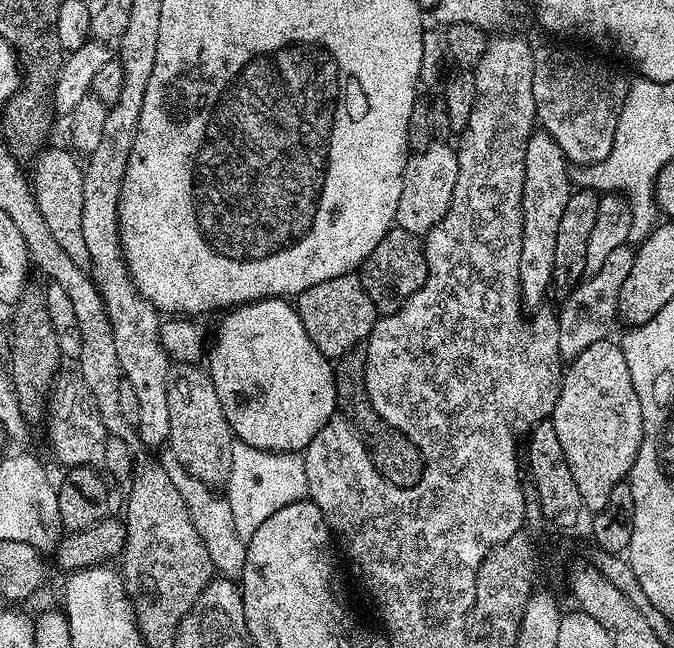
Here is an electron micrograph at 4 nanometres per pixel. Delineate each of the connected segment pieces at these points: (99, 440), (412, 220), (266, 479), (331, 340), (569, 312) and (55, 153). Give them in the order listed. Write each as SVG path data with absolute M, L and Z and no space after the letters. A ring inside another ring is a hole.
M72 376L57 379L52 385L46 409L48 442L57 462L64 464L65 469L100 466L109 434L106 426L102 426L102 417L98 415L98 406L94 406L94 398L90 398L90 390L86 390L83 380Z
M433 142L426 146L426 150L409 155L402 174L402 198L398 198L396 211L396 224L402 230L423 237L431 228L438 226L442 218L446 218L454 198L454 186L458 182L457 149L450 145L448 142Z
M239 442L232 446L232 469L226 485L226 499L233 511L234 527L246 542L282 506L305 499L308 494L306 466L303 455L295 452L263 452L249 444Z
M356 272L310 286L295 297L294 307L302 318L302 326L306 326L306 334L310 334L310 342L329 358L338 358L351 348L363 345L378 319L374 302L370 302L370 294L366 294Z
M625 246L606 257L606 262L594 273L585 275L574 291L563 297L564 305L558 308L556 321L558 322L558 348L565 361L570 362L586 346L594 346L594 342L609 339L612 323L617 323L618 294L622 290L622 282L626 282L626 274L630 274L632 257L631 247Z
M45 147L31 165L31 167L33 166L32 172L30 170L32 191L38 202L38 210L42 210L42 218L46 218L46 226L50 226L54 238L58 238L58 242L62 242L62 250L66 250L70 262L74 262L82 269L87 269L90 253L87 252L86 241L82 238L84 170L81 161L76 161L77 157L67 147L65 147L66 149L52 147Z

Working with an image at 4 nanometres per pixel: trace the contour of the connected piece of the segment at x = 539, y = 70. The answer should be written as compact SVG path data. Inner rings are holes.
M539 48L532 53L534 58L534 106L539 127L548 132L558 142L562 154L572 166L601 164L614 146L614 130L626 102L629 81L623 80L612 68L583 56L580 52L571 52L568 48Z

